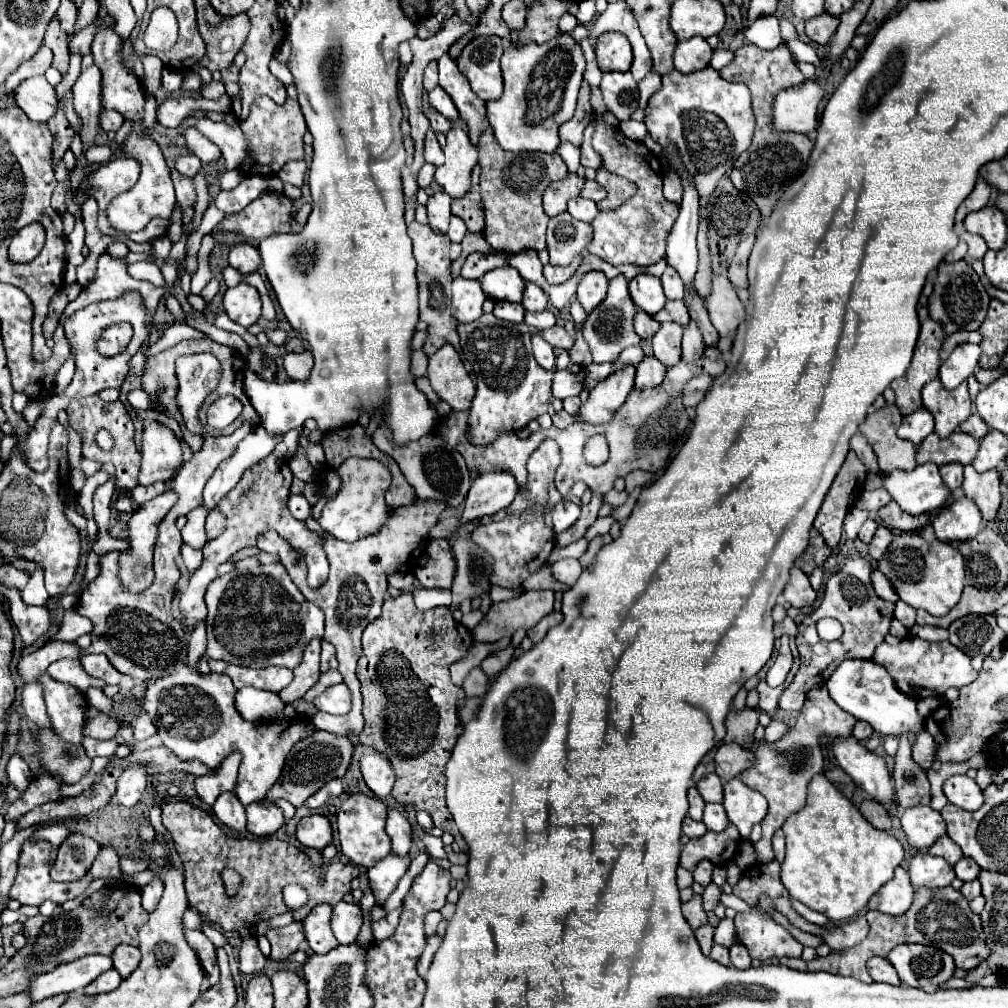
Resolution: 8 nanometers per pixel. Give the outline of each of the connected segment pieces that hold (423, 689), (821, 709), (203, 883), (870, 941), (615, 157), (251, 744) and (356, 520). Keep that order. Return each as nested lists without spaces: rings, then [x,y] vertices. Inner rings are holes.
[[[402,593],[398,597],[388,597],[384,601],[382,613],[374,619],[362,635],[362,657],[358,661],[356,675],[362,683],[364,695],[364,731],[360,733],[360,743],[370,745],[376,751],[384,753],[396,773],[396,785],[392,789],[392,797],[398,803],[414,803],[416,811],[424,809],[430,813],[434,827],[448,831],[456,837],[456,843],[464,847],[464,839],[458,831],[454,831],[454,819],[444,801],[446,787],[446,763],[450,753],[462,733],[462,723],[458,719],[456,701],[464,697],[464,689],[456,687],[450,681],[448,667],[462,659],[472,645],[472,633],[452,619],[452,611],[448,607],[434,607],[428,611],[418,611],[412,599],[412,593]],[[428,635],[438,635],[440,643],[434,645]]]
[[[826,685],[814,687],[806,693],[806,703],[798,715],[796,725],[790,729],[790,733],[784,735],[784,739],[776,743],[760,743],[756,749],[756,765],[750,767],[740,775],[742,783],[746,783],[750,789],[760,791],[768,799],[768,815],[762,821],[762,839],[754,843],[756,855],[760,863],[770,863],[774,859],[772,851],[772,835],[776,829],[782,827],[788,815],[800,811],[806,803],[806,787],[810,779],[818,773],[822,773],[822,751],[818,747],[818,737],[844,737],[852,733],[852,727],[856,725],[856,717],[842,711],[828,695]]]
[[[168,803],[162,809],[162,823],[172,835],[176,853],[180,855],[186,871],[186,893],[190,907],[194,907],[206,921],[220,925],[224,931],[238,931],[248,925],[250,929],[258,927],[264,921],[270,921],[276,915],[286,913],[286,905],[282,901],[282,889],[288,883],[296,883],[304,887],[310,895],[310,901],[292,913],[294,921],[302,921],[312,907],[320,903],[336,905],[350,893],[350,881],[358,877],[358,865],[328,861],[328,865],[314,865],[312,859],[290,845],[288,841],[280,841],[276,837],[268,839],[232,839],[222,833],[222,829],[214,823],[214,819],[190,803]],[[222,869],[234,869],[244,877],[244,885],[236,897],[226,899],[224,885],[220,879]]]
[[[952,887],[916,889],[914,901],[904,915],[892,917],[892,915],[886,915],[880,911],[868,911],[866,921],[870,925],[870,933],[856,947],[850,947],[842,953],[832,951],[826,957],[816,957],[810,961],[810,965],[802,959],[792,959],[792,957],[782,957],[780,963],[790,969],[796,969],[796,971],[808,971],[808,969],[810,971],[828,971],[832,975],[848,975],[848,977],[856,977],[864,983],[870,983],[872,977],[866,971],[866,961],[876,955],[886,957],[888,951],[892,951],[892,947],[902,945],[902,943],[922,943],[922,945],[938,947],[938,949],[946,951],[948,955],[952,955],[956,967],[960,967],[964,971],[978,967],[980,961],[988,955],[988,947],[984,945],[984,931],[982,931],[980,917],[970,911],[964,895]],[[918,911],[920,911],[920,923],[918,923]]]
[[[604,121],[596,123],[592,137],[592,147],[602,157],[602,169],[618,177],[626,177],[636,183],[638,191],[616,211],[600,211],[592,221],[594,239],[588,245],[588,253],[604,259],[610,265],[638,265],[650,267],[664,259],[666,237],[678,217],[678,205],[670,203],[662,195],[662,167],[660,159],[646,149],[644,143],[632,141],[620,135],[618,127],[606,125]]]
[[[180,667],[168,677],[158,679],[146,691],[144,709],[158,727],[162,743],[180,759],[198,759],[206,765],[220,765],[232,751],[242,751],[240,779],[236,781],[234,795],[242,805],[262,801],[266,791],[276,783],[282,773],[284,761],[292,745],[312,735],[312,727],[306,727],[302,717],[288,721],[244,721],[234,707],[236,687],[224,675],[210,673],[200,675],[190,667]]]
[[[350,457],[340,465],[340,469],[334,469],[334,473],[342,479],[342,487],[338,495],[324,505],[322,517],[318,519],[320,527],[342,541],[356,541],[362,539],[364,535],[372,535],[380,531],[380,527],[388,521],[392,513],[384,503],[384,491],[390,485],[388,467],[384,467],[376,459]]]

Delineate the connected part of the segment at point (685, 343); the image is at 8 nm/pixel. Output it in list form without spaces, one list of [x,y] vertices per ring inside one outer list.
[[[688,323],[684,327],[684,337],[682,337],[682,361],[696,361],[704,355],[704,341],[702,341],[702,335],[696,327],[696,323]]]

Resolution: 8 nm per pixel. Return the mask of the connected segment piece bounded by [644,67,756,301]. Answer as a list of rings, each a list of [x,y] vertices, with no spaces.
[[[706,67],[690,75],[672,71],[662,75],[662,89],[650,97],[646,111],[648,115],[644,117],[644,123],[648,127],[650,137],[662,147],[668,147],[668,143],[672,143],[680,151],[684,169],[690,173],[692,181],[696,183],[696,191],[700,191],[700,211],[698,211],[700,261],[698,261],[698,271],[696,271],[692,289],[696,291],[696,295],[700,295],[702,301],[706,301],[706,297],[710,295],[710,283],[712,283],[706,205],[720,177],[730,169],[730,163],[734,163],[734,157],[732,157],[734,147],[740,147],[740,153],[744,153],[752,141],[756,119],[750,105],[750,91],[742,83],[726,83],[712,67]]]

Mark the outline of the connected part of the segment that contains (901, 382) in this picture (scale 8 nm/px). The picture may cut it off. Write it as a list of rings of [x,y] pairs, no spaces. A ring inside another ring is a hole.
[[[924,307],[918,309],[918,317],[920,317],[920,335],[912,363],[904,377],[894,379],[890,383],[890,387],[896,393],[896,407],[900,409],[902,415],[910,415],[912,411],[922,407],[920,391],[928,381],[938,377],[938,369],[940,369],[938,351],[944,343],[944,331],[940,323],[930,319]]]

